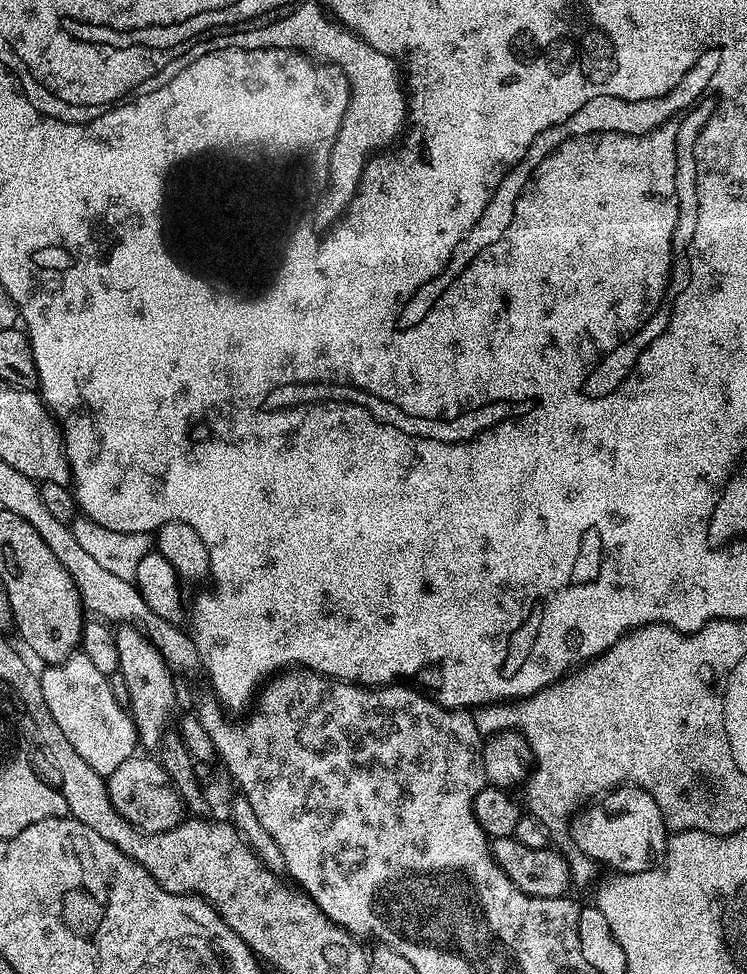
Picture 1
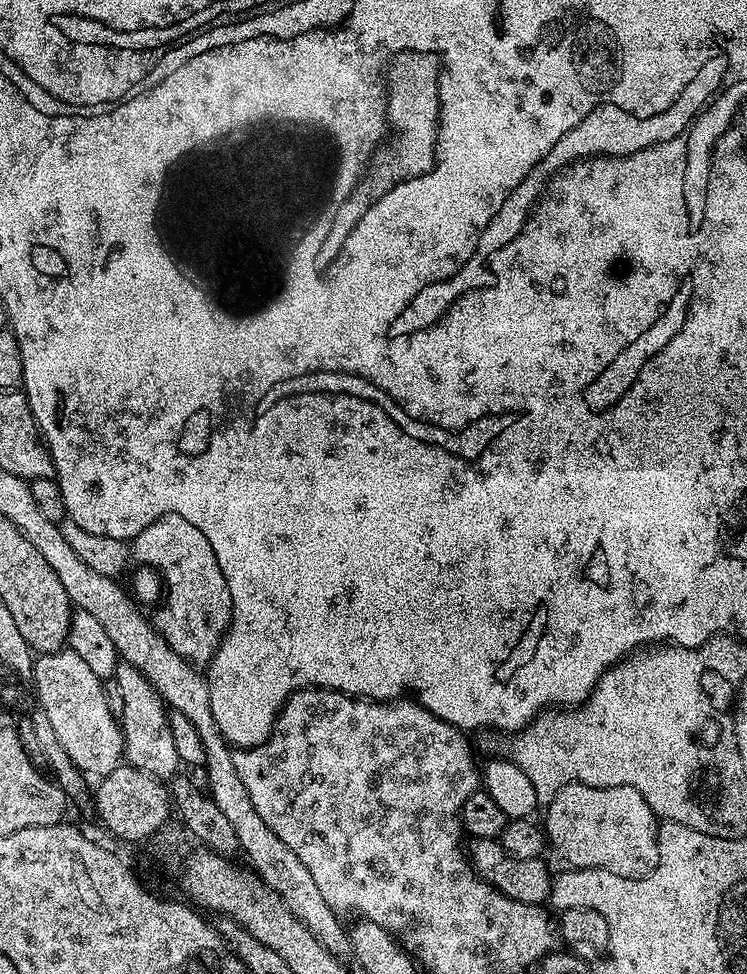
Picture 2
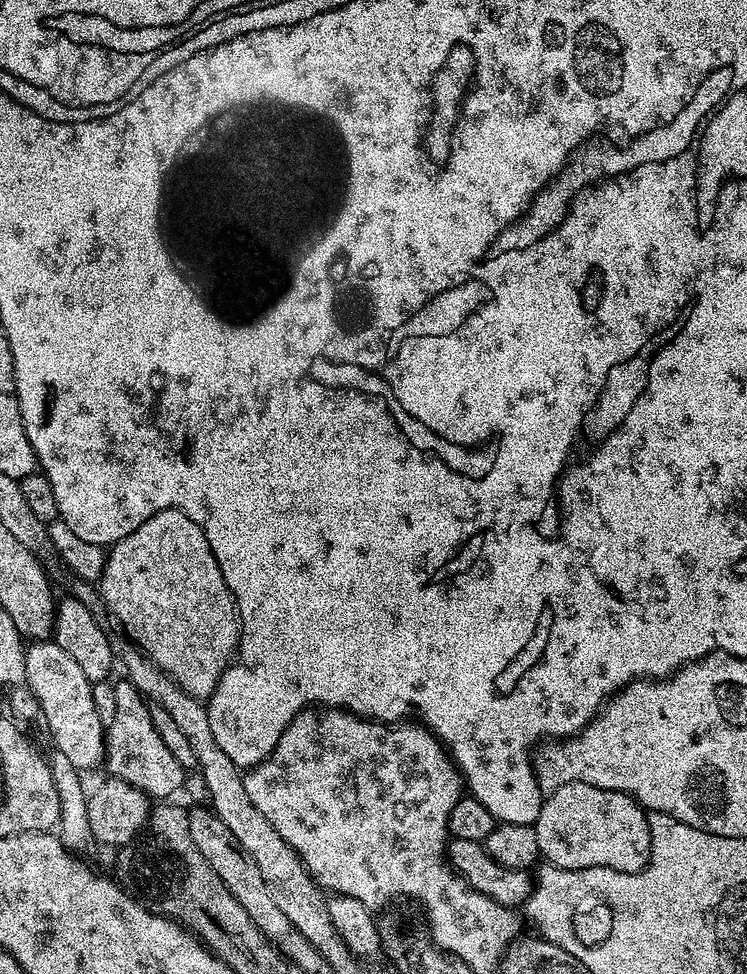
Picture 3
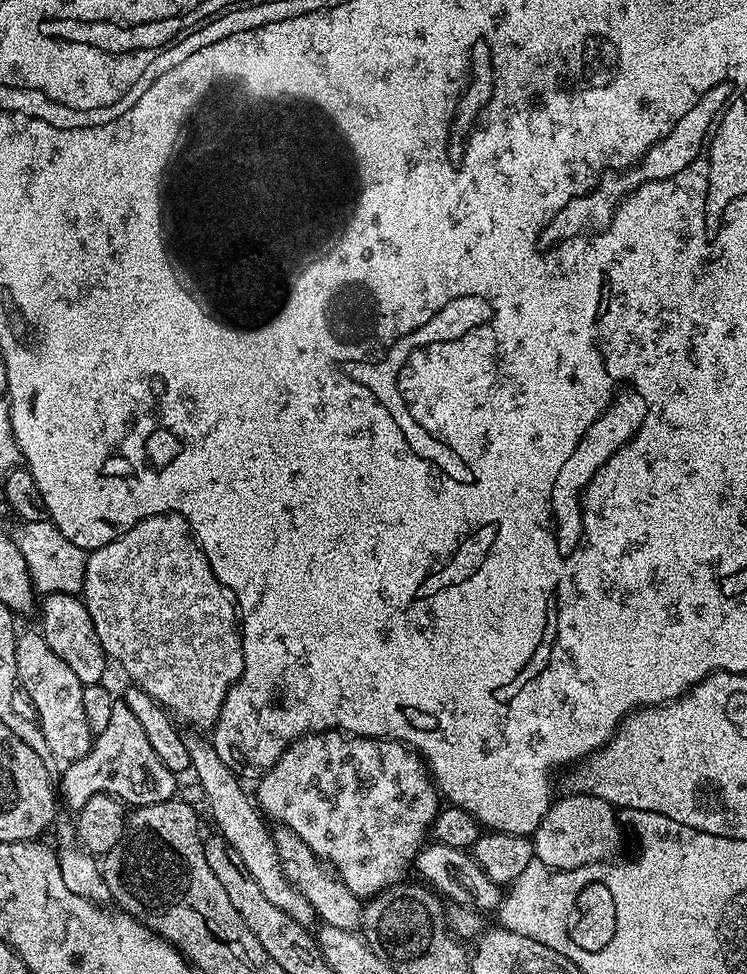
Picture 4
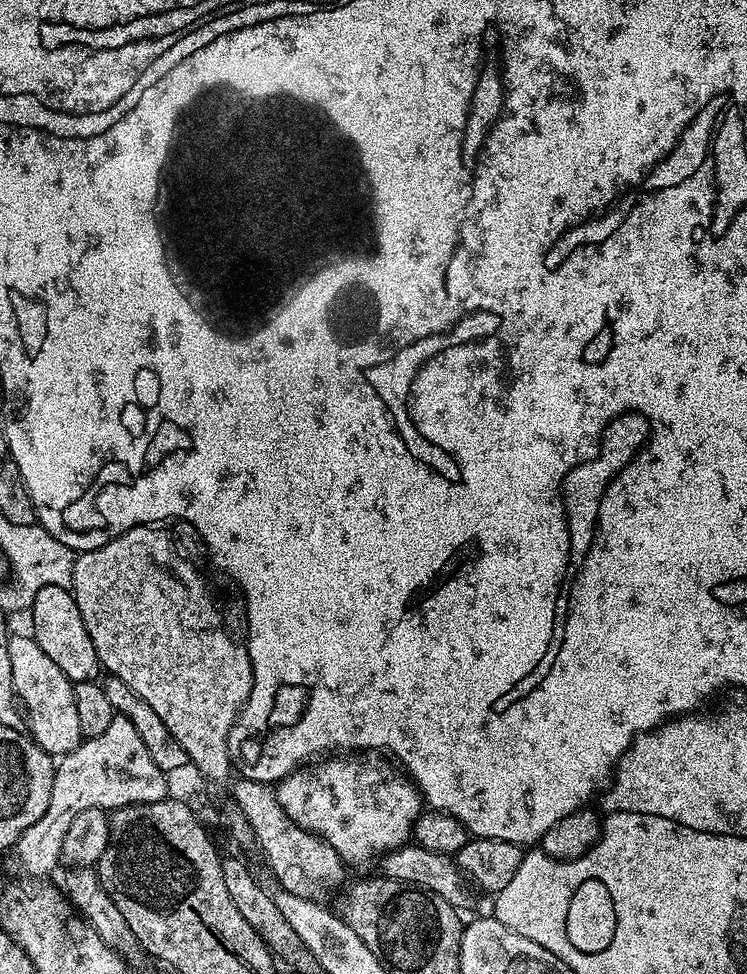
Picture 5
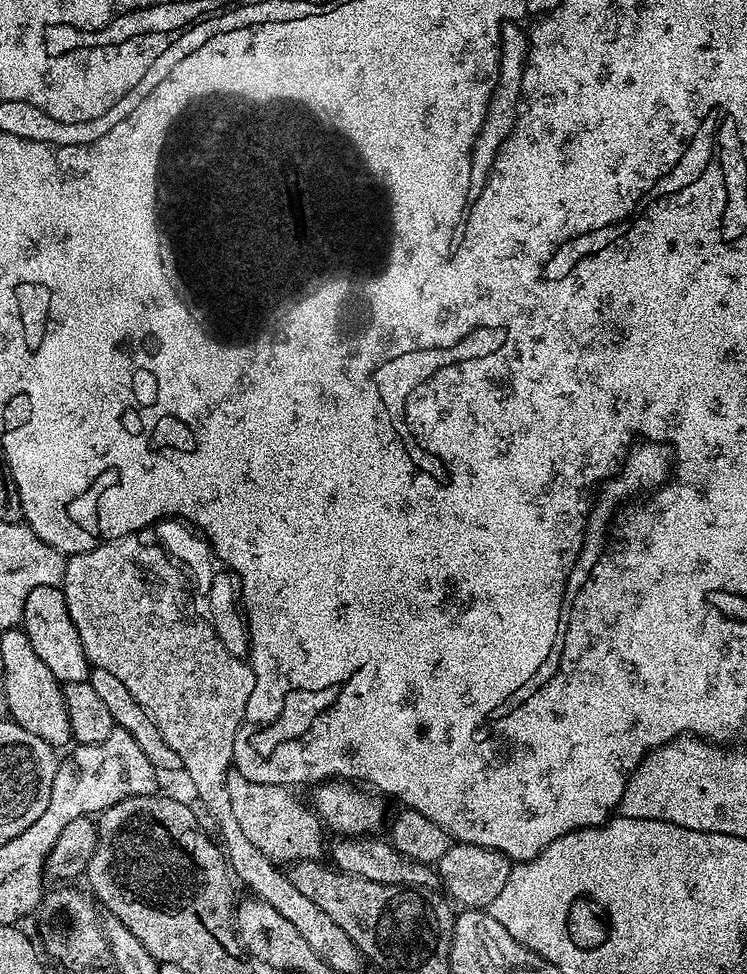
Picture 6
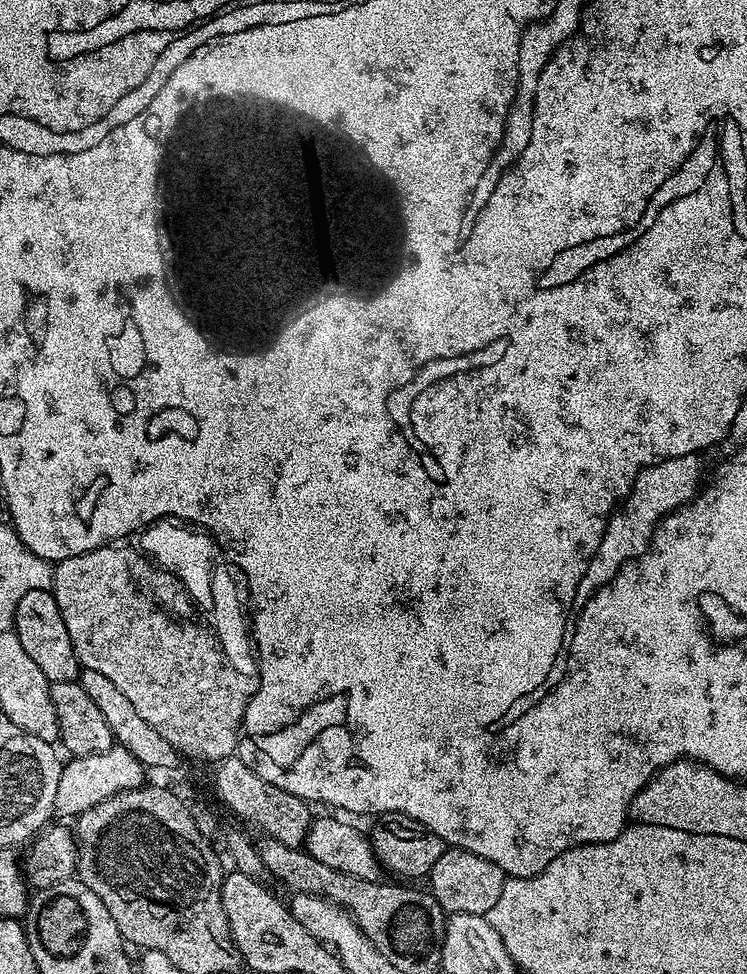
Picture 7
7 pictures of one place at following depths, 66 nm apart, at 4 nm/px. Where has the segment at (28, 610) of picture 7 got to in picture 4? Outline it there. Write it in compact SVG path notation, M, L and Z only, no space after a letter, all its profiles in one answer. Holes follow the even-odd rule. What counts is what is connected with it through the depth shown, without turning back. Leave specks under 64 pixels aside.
M50 592L43 597L39 605L39 631L44 637L46 646L78 674L81 684L98 684L105 679L104 671L110 667L110 661L102 650L102 642L98 642L98 634L94 630L94 622L86 610L83 599L71 592Z

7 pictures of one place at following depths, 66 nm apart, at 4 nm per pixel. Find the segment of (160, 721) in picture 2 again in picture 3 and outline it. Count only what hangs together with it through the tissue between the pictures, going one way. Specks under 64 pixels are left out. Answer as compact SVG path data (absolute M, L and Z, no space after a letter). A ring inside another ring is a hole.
M127 678L114 683L115 713L114 722L106 725L104 742L104 764L109 777L125 780L130 786L142 790L150 798L172 798L184 787L186 770L170 754L162 734L152 721L152 708L143 692L139 692Z

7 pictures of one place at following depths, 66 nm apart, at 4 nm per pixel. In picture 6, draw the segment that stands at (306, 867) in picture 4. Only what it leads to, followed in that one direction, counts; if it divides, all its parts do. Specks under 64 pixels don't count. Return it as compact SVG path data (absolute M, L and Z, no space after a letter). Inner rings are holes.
M232 770L228 773L228 789L230 810L234 810L234 818L242 832L273 863L288 866L298 860L317 860L323 857L322 852L326 850L325 825L311 807L308 809L298 797L291 796L288 793L291 791L285 785L250 782L250 778Z

